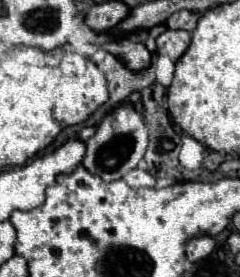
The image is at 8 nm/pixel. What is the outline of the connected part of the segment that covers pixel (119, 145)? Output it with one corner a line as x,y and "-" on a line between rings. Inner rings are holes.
122,104
100,122
96,134
86,142
86,154
82,164
86,166
88,172
102,176
102,180
106,182
120,180
126,172
136,168
136,164
144,158
148,142
150,138
142,116
136,112
132,104

